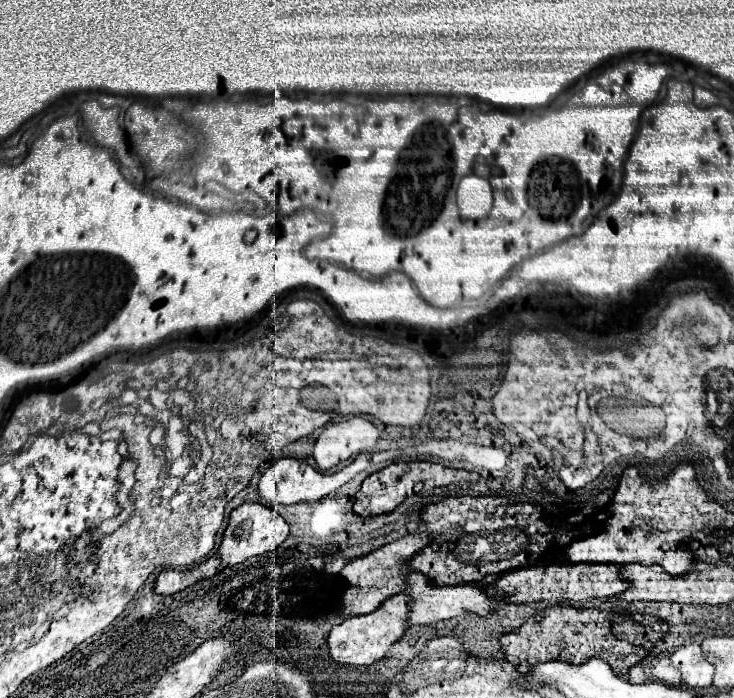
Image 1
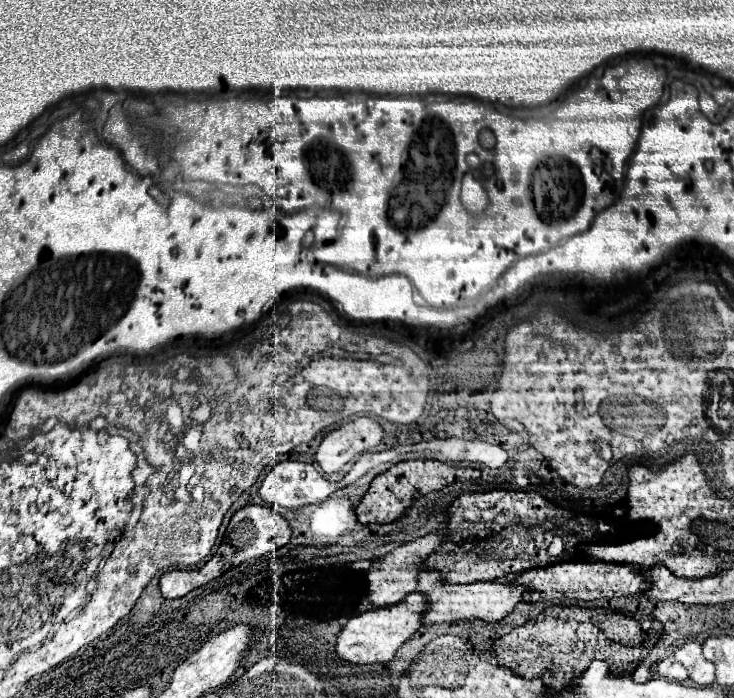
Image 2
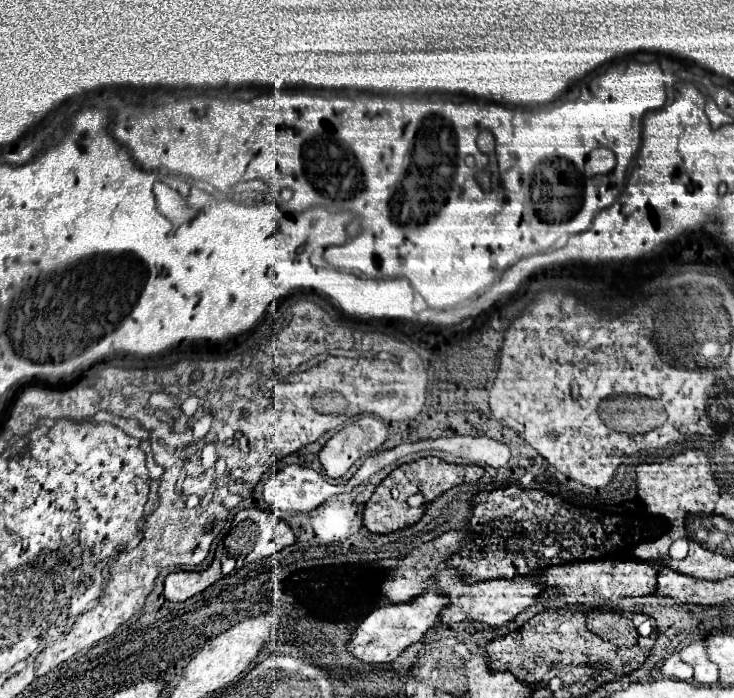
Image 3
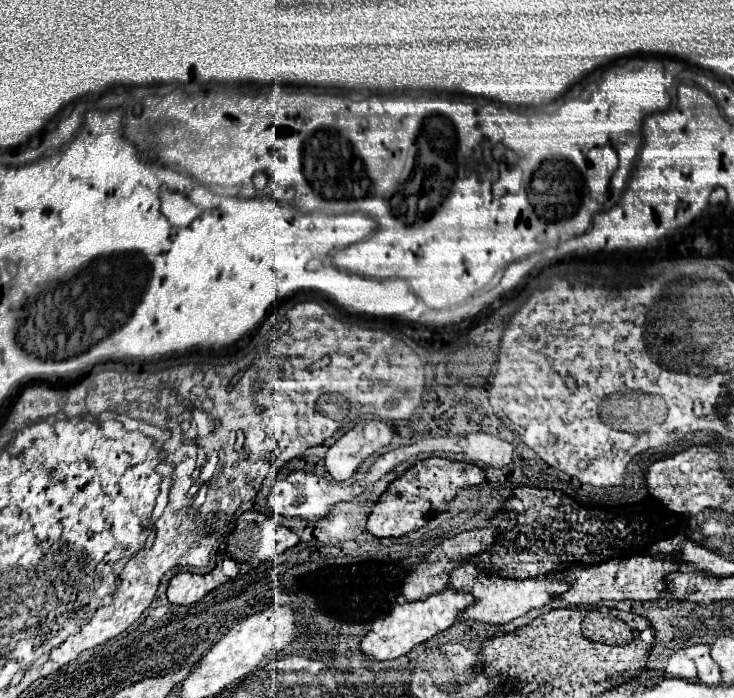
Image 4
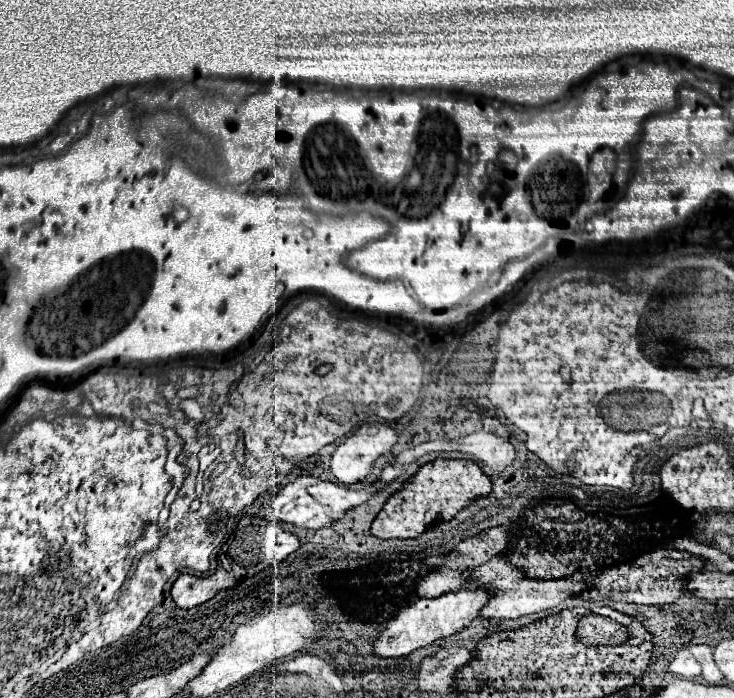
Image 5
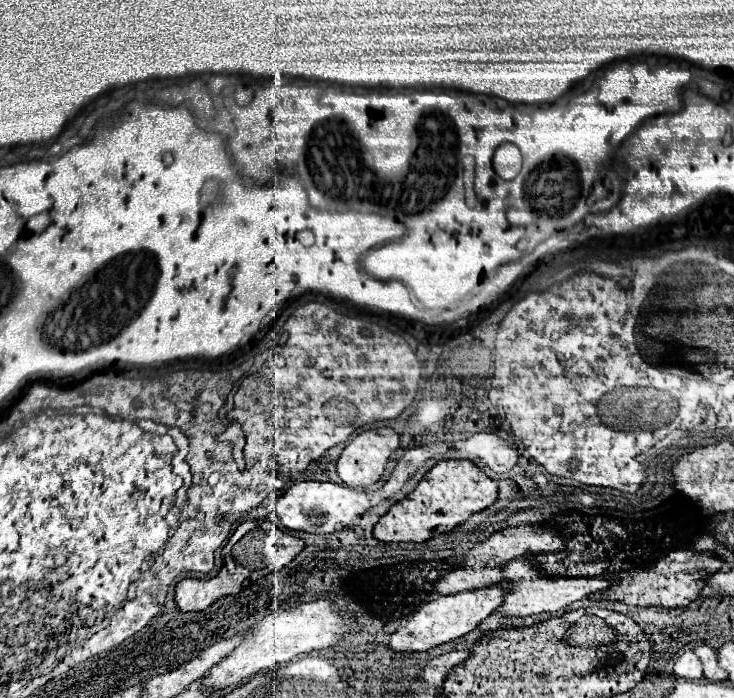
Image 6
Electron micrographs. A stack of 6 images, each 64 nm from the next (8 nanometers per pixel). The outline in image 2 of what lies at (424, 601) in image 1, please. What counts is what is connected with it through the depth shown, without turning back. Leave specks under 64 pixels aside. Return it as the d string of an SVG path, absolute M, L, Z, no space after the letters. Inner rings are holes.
M422 570L418 572L418 592L426 596L426 610L422 616L424 624L440 624L440 622L454 622L454 620L468 620L480 618L486 622L498 622L506 614L514 610L514 606L522 600L524 588L510 586L510 584L496 584L496 582L474 582L474 584L458 584L448 586L442 582L438 572Z

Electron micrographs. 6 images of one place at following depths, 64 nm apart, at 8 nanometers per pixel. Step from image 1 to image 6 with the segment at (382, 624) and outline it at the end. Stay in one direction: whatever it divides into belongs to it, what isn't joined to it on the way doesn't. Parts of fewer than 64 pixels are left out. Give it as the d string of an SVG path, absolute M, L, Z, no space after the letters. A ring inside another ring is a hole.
M490 586L490 588L478 588L478 590L466 590L460 594L450 594L450 596L440 596L438 600L424 602L420 604L400 626L396 632L390 634L390 640L386 644L388 650L394 652L416 652L416 650L430 650L438 644L456 640L470 630L478 626L486 616L490 616L500 604L502 604L502 586Z

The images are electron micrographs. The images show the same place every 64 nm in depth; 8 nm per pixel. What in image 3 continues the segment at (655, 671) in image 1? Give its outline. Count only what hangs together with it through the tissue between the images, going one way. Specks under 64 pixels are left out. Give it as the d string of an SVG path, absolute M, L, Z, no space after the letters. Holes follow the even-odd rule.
M673 653L662 662L660 672L668 678L692 680L692 667L688 664L684 664L678 653Z

